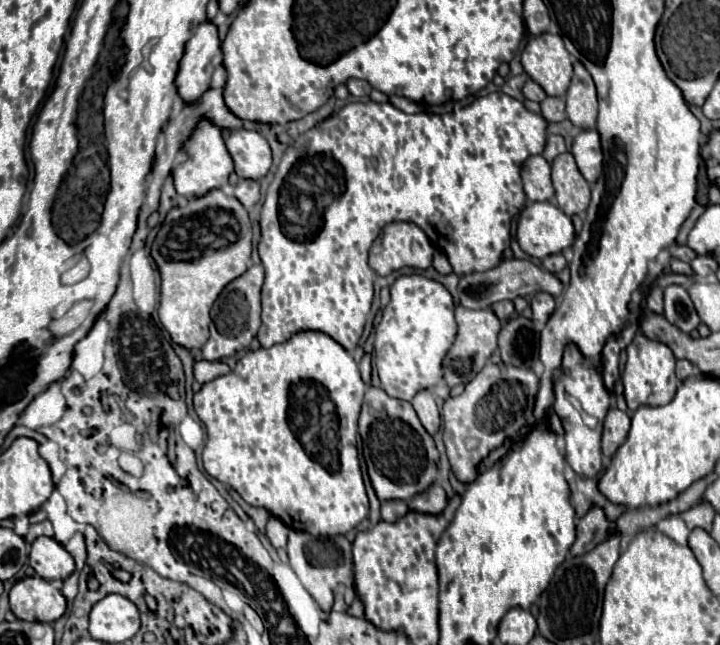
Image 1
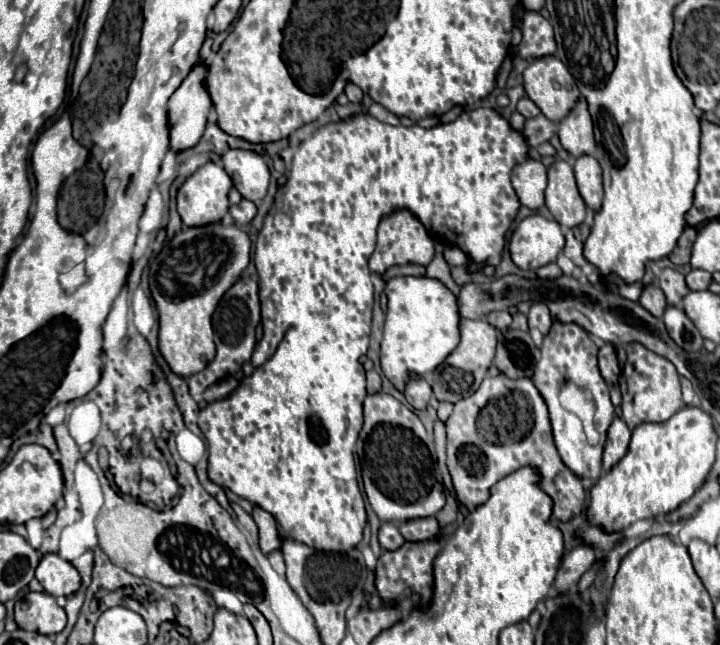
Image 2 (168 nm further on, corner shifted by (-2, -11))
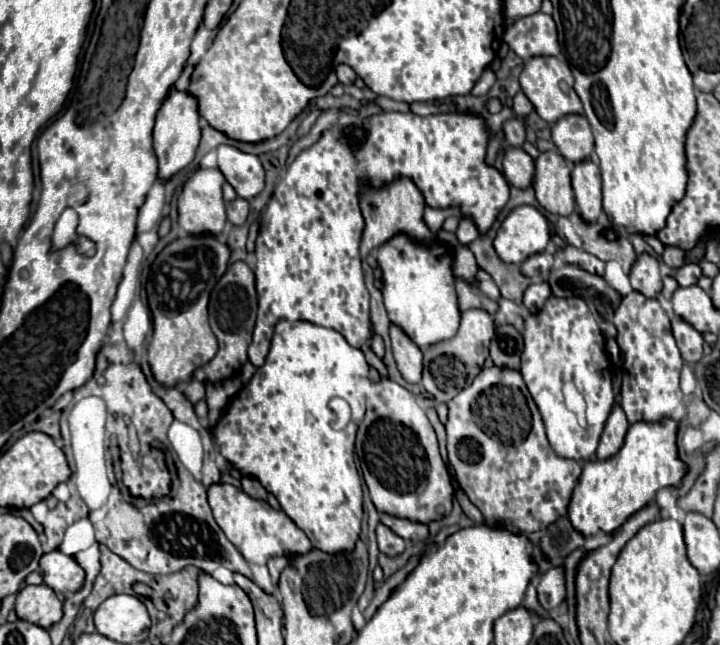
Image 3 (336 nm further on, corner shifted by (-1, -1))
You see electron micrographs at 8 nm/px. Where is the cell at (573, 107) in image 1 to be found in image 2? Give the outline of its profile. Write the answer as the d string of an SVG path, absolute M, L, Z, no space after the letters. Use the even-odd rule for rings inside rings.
M584 96L576 102L576 108L558 122L558 136L562 146L572 154L572 156L582 156L582 154L594 154L596 150L596 140L594 140L594 124L588 112L588 104Z

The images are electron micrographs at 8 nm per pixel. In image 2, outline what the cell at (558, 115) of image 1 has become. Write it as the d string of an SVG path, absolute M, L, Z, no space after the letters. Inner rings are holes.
M544 114L526 120L524 124L524 136L530 146L540 146L542 142L548 142L556 134L556 124L548 120Z

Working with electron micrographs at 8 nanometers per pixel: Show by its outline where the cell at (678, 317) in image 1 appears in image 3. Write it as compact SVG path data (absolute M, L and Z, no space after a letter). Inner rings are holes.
M673 316L671 324L673 324L673 334L675 334L683 360L693 366L703 356L703 336L693 326L683 322L681 318Z

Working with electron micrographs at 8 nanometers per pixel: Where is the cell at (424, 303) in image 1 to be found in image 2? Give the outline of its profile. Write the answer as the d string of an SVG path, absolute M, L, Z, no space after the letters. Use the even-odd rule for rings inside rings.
M426 276L392 278L386 284L386 296L388 296L388 312L384 324L384 338L380 344L380 366L384 376L392 382L392 386L398 392L404 392L404 384L408 384L408 376L424 376L428 370L436 370L459 344L460 316L456 306L456 296L440 280L430 280Z

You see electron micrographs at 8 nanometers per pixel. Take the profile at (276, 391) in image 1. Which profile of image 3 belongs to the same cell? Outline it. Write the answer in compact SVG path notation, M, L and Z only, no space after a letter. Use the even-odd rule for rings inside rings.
M281 320L275 326L265 364L233 398L213 432L221 456L225 456L241 474L257 478L267 492L273 492L285 514L307 534L313 548L327 554L353 550L361 532L363 491L362 479L355 466L355 432L366 412L366 391L371 384L369 369L363 352L349 346L337 330L311 322ZM333 396L347 400L353 410L351 422L343 430L331 428L333 418L327 404Z

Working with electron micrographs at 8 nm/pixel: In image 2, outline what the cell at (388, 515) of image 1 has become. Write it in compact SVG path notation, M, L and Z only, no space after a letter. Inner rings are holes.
M384 522L380 526L378 540L380 540L380 546L384 550L396 550L396 548L400 548L404 544L404 536L400 536L400 530L392 522Z

